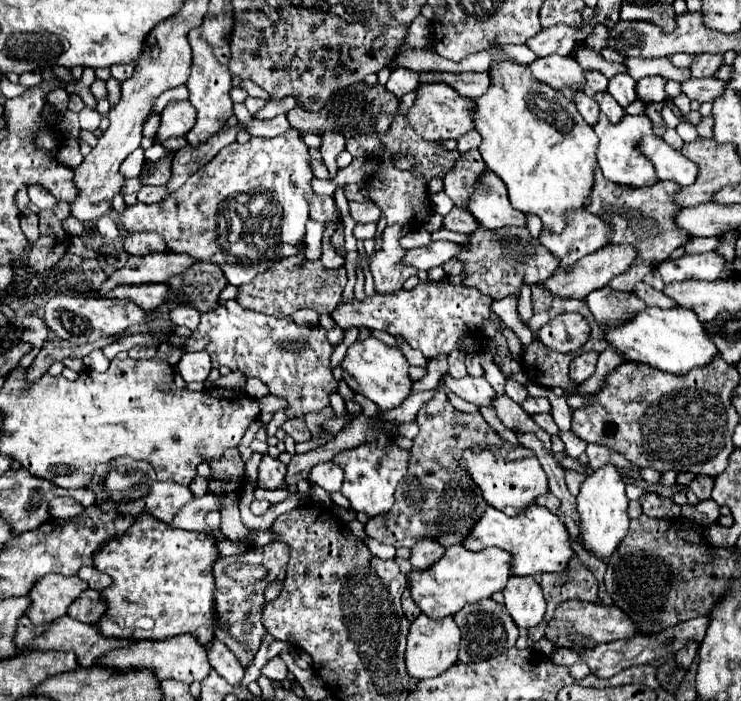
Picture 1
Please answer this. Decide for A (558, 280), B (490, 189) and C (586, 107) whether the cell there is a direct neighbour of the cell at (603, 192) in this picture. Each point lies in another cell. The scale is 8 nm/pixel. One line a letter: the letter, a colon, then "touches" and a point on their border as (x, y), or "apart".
A: touches (627, 244)
B: apart
C: apart

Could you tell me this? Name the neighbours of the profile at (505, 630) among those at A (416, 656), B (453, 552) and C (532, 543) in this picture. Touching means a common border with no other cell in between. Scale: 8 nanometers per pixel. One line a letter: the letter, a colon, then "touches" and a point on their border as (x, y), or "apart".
A: touches (460, 636)
B: touches (469, 602)
C: apart

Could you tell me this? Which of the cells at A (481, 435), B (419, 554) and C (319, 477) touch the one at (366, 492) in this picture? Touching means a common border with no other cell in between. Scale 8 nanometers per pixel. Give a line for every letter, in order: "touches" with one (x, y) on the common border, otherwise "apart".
A: touches (396, 489)
B: apart
C: touches (341, 470)

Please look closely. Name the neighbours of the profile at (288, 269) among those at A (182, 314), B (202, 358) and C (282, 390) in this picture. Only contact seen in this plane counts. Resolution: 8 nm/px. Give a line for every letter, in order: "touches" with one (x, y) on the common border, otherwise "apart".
A: apart
B: apart
C: touches (258, 312)

